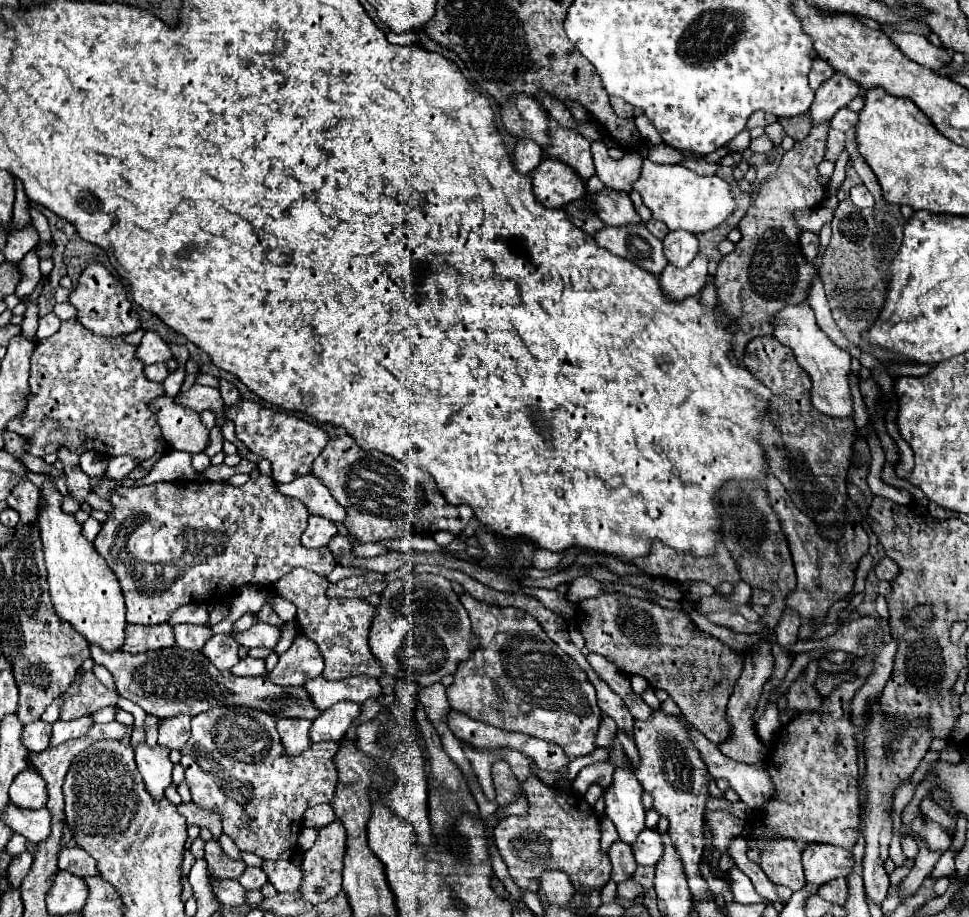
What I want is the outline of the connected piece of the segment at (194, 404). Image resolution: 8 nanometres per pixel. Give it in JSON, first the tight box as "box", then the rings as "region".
{"box":[175,385,225,419],"region":[[[193,385],[183,397],[175,399],[177,403],[197,411],[197,413],[203,413],[203,411],[211,411],[215,413],[217,419],[223,419],[225,413],[223,413],[223,399],[221,399],[221,393],[217,387],[203,387],[203,385]]]}

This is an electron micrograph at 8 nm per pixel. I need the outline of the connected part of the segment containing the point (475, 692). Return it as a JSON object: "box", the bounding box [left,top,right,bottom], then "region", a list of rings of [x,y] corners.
{"box":[447,593,603,759],"region":[[[461,593],[459,599],[471,617],[473,633],[479,637],[479,647],[467,661],[459,663],[453,675],[455,681],[451,687],[447,687],[451,709],[505,731],[521,731],[531,737],[551,741],[565,751],[567,759],[579,759],[595,751],[595,737],[603,713],[597,705],[595,687],[587,679],[587,673],[575,663],[575,659],[571,659],[571,655],[559,649],[555,641],[543,633],[543,627],[539,627],[539,621],[533,615],[527,615],[515,607],[495,607],[477,601],[467,593]]]}

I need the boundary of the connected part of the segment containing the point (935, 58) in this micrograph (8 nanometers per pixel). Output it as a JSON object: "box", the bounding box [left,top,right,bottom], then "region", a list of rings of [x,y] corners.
{"box":[887,31,951,69],"region":[[[891,31],[891,33],[887,33],[887,37],[891,39],[893,45],[897,45],[901,49],[903,55],[907,55],[909,59],[917,61],[919,65],[923,65],[927,69],[939,69],[939,67],[945,67],[947,63],[951,63],[945,47],[935,47],[923,35]]]}

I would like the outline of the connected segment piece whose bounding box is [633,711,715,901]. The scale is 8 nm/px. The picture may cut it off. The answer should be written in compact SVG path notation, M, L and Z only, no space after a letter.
M655 711L651 721L635 721L635 745L639 749L639 765L633 767L637 781L641 783L643 791L653 797L653 807L659 815L669 819L667 835L671 837L685 875L689 883L689 891L695 901L701 899L715 899L711 893L707 879L701 875L701 857L703 857L703 811L705 811L705 797L707 797L707 783L709 773L699 757L697 749L691 745L687 737L685 723L679 717L665 715L663 711Z

